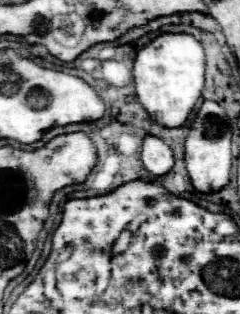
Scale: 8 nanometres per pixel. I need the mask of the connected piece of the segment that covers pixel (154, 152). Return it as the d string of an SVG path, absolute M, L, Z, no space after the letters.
M146 136L144 138L144 144L142 144L142 152L140 154L142 154L142 162L144 162L146 170L152 172L154 176L164 176L174 166L172 150L168 148L168 144L164 144L156 136Z

